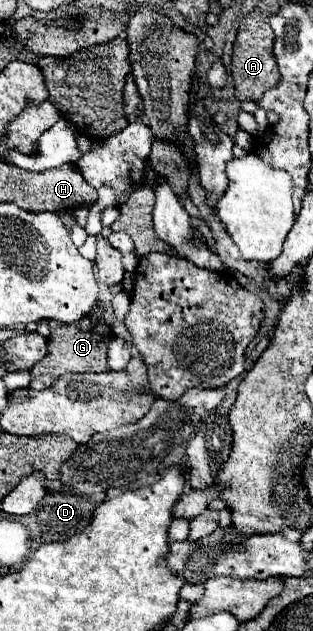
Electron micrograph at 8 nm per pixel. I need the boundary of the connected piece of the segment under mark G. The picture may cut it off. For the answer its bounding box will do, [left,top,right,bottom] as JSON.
[30,308,114,390]

